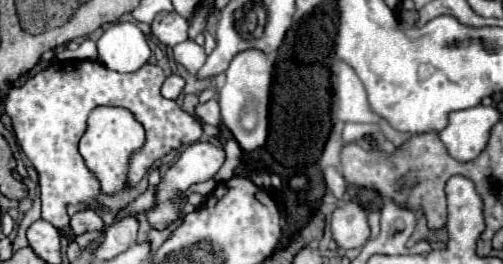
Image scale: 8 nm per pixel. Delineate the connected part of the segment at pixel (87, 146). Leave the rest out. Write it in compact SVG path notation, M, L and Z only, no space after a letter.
M100 105L88 115L86 131L78 143L78 151L84 159L84 165L100 183L104 195L116 195L126 189L128 183L128 163L130 157L140 151L146 143L146 131L142 123L124 107L106 107Z

